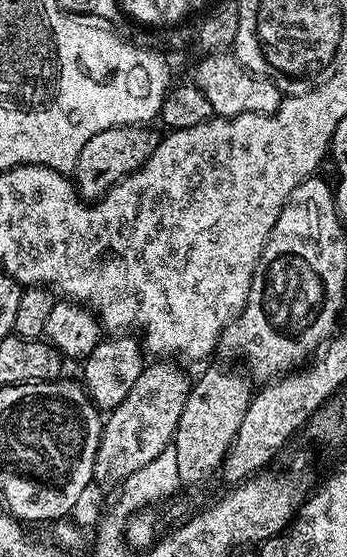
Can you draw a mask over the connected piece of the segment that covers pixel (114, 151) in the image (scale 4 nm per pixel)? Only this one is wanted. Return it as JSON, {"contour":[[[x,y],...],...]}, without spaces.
{"contour":[[[148,124],[135,126],[115,126],[106,128],[106,132],[98,132],[98,136],[90,136],[78,152],[78,160],[74,171],[74,185],[84,200],[99,200],[124,178],[135,172],[160,143],[161,135],[152,131]]]}

